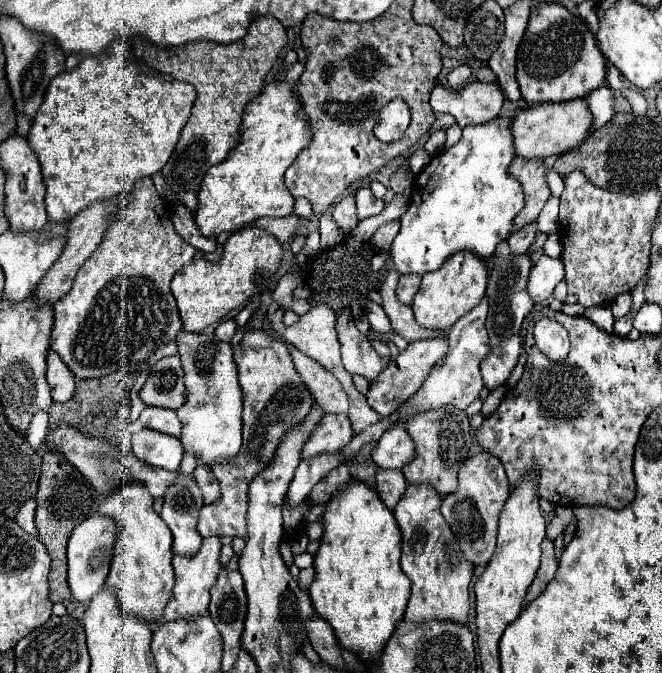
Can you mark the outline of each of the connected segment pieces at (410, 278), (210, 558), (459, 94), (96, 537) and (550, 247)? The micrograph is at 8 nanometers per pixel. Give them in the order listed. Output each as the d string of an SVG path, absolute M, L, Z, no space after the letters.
M403 275L399 279L399 287L397 287L399 301L411 305L415 293L419 291L419 283L421 283L421 275Z
M217 535L213 537L205 537L201 543L201 551L197 551L195 555L175 555L173 557L173 569L175 569L175 587L173 587L173 595L165 607L165 615L155 623L155 625L163 625L167 621L175 621L175 619L191 619L197 613L207 611L209 607L209 591L215 585L215 579L219 575L219 571L223 569L221 561L221 539Z
M469 81L451 93L443 85L431 91L431 107L435 113L451 113L461 127L479 125L495 119L503 107L503 93L497 83Z
M93 515L87 517L83 523L79 523L69 539L67 547L67 559L69 559L69 589L75 599L81 603L89 603L93 595L97 595L105 579L109 575L111 555L115 555L115 539L119 539L119 521L105 517L105 515Z
M553 233L553 235L549 235L549 239L547 239L547 243L545 243L545 253L552 258L560 258L561 257L561 243L559 243L559 235L557 233Z

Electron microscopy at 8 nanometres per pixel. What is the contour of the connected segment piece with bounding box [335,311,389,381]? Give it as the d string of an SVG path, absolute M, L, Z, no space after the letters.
M343 311L337 317L335 329L341 343L341 359L349 373L363 375L367 381L371 381L389 365L389 361L377 355L367 337L355 327L349 311Z

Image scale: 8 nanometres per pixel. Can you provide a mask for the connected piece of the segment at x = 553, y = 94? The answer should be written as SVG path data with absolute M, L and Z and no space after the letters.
M539 3L531 9L527 31L517 49L517 83L527 103L561 103L585 97L605 83L605 59L589 25L563 5Z

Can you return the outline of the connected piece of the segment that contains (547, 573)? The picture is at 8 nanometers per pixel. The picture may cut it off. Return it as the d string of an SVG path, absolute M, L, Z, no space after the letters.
M549 537L543 539L541 547L543 547L541 567L539 567L539 571L535 575L535 581L531 583L531 587L527 591L527 597L525 597L527 603L531 603L533 599L537 599L543 593L543 589L547 587L547 583L555 577L555 571L557 571L557 565L559 565L557 557L555 557L555 545L553 545L553 541Z

